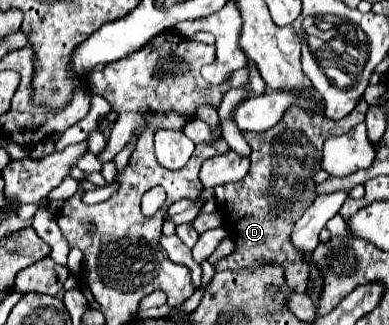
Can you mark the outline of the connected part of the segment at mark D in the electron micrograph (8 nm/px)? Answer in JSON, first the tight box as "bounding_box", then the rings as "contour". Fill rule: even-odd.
{"bounding_box":[214,103,368,293],"contour":[[[368,103],[360,105],[346,115],[344,119],[332,123],[324,115],[310,117],[304,109],[292,107],[286,111],[284,119],[264,133],[242,133],[246,143],[252,147],[250,153],[250,171],[240,183],[228,183],[214,189],[214,199],[222,209],[224,227],[232,233],[236,249],[220,259],[214,269],[240,271],[240,269],[258,269],[264,265],[280,265],[284,269],[286,285],[292,291],[304,293],[308,287],[308,261],[298,255],[290,243],[290,231],[294,223],[304,215],[304,211],[316,199],[316,181],[314,175],[322,171],[322,145],[330,137],[348,133],[356,123],[364,121]]]}

